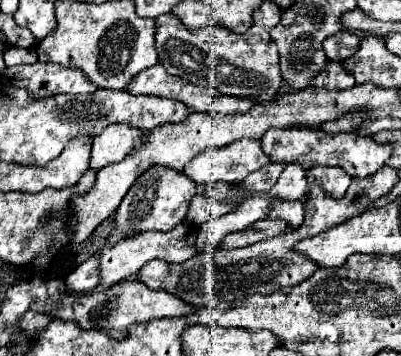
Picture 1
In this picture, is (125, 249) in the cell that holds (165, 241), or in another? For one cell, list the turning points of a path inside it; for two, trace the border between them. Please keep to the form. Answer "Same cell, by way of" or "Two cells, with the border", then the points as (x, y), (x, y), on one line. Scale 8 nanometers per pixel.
Same cell, by way of (137, 242)

